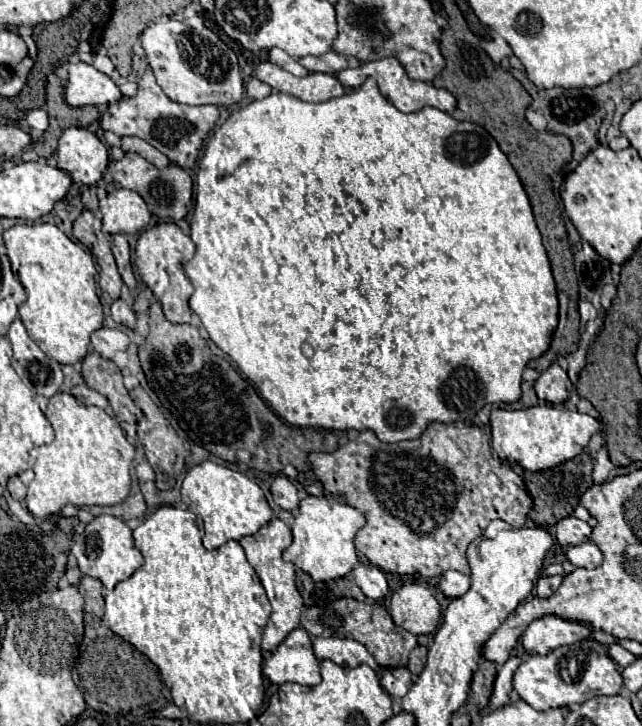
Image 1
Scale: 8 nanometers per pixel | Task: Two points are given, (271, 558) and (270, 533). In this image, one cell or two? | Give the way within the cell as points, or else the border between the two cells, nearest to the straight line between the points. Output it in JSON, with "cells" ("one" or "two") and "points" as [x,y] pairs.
{"cells":"one","points":[[267,546]]}

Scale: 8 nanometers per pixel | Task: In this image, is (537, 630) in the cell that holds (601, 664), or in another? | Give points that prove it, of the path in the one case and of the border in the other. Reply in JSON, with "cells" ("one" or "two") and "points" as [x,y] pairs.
{"cells":"two","points":[[526,655],[544,656],[562,645],[573,645],[585,638],[594,638],[602,645],[608,647]]}

